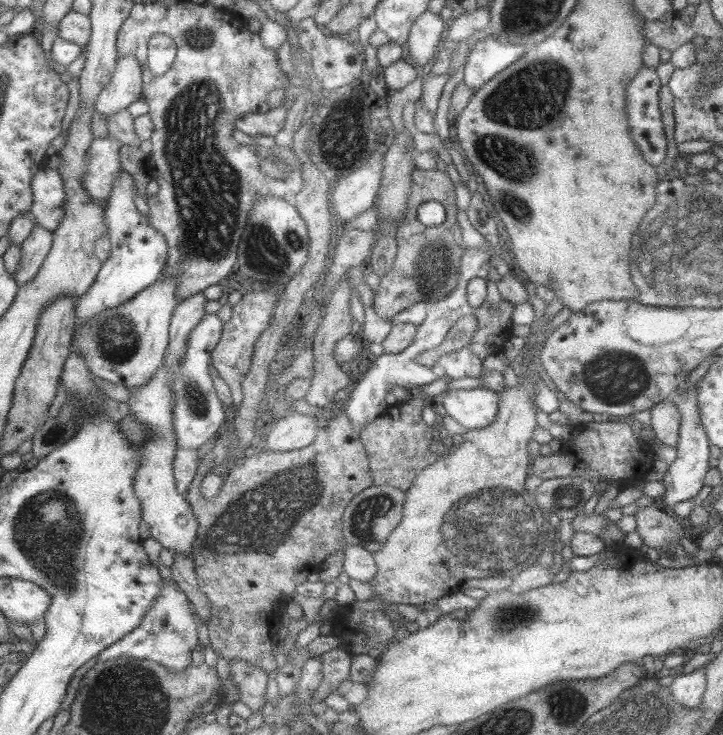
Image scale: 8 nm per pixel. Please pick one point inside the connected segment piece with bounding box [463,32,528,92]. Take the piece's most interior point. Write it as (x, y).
(489, 56)

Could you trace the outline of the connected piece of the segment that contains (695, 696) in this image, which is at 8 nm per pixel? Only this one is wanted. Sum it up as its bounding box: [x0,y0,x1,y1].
[670,666,707,708]

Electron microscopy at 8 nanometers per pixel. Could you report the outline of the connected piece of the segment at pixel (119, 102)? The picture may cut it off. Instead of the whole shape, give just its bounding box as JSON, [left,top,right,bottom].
[97,53,145,118]

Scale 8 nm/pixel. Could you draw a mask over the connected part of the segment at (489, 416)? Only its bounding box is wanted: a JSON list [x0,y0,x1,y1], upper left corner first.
[443,387,499,430]

